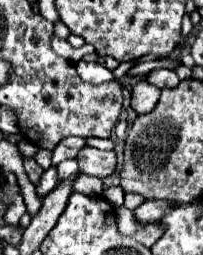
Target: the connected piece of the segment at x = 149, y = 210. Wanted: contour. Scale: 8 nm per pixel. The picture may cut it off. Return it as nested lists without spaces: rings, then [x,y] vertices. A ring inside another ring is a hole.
[[[150,200],[150,202],[144,202],[142,206],[138,206],[134,210],[134,214],[140,222],[158,222],[164,214],[168,214],[166,210],[170,210],[170,204],[172,204],[172,200]]]

